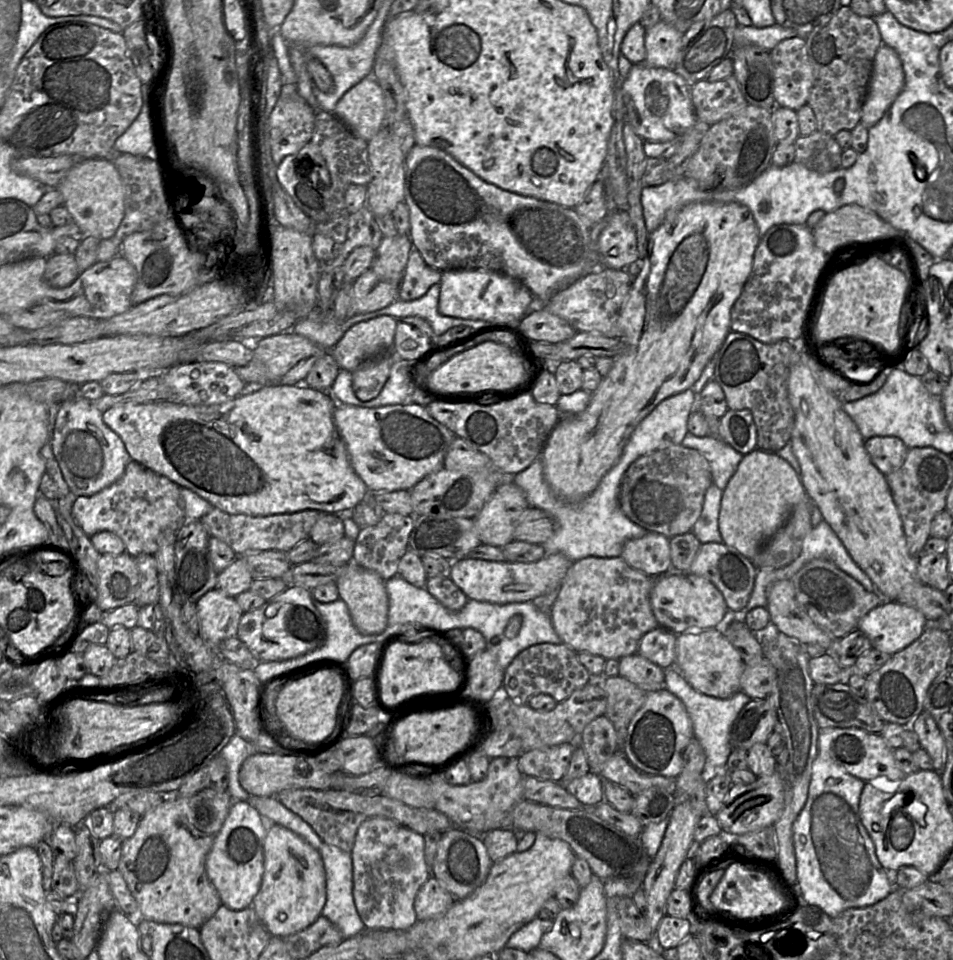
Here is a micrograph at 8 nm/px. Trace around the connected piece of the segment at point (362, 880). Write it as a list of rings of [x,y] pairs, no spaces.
[[[372,817],[358,827],[351,851],[353,866],[353,898],[366,929],[409,929],[418,920],[414,910],[415,896],[431,876],[424,859],[424,835],[385,817]]]

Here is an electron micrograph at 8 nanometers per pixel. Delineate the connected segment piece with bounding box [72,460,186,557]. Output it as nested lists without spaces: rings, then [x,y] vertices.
[[[131,460],[121,478],[110,486],[91,496],[78,496],[72,505],[72,516],[83,532],[91,537],[101,531],[108,531],[119,536],[125,552],[133,557],[140,554],[153,555],[158,550],[157,538],[165,528],[179,530],[185,524],[185,503],[180,487],[165,476],[159,475],[143,465]]]

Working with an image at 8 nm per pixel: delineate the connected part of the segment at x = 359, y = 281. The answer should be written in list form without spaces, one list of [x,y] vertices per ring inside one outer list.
[[[371,268],[352,282],[355,314],[374,312],[398,299],[400,284],[381,279]]]

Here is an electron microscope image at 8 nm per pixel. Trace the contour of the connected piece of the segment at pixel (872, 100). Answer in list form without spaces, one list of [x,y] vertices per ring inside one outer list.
[[[882,44],[874,57],[868,90],[862,105],[861,123],[867,129],[875,126],[882,119],[886,111],[903,90],[904,83],[905,75],[899,55],[893,48]]]

